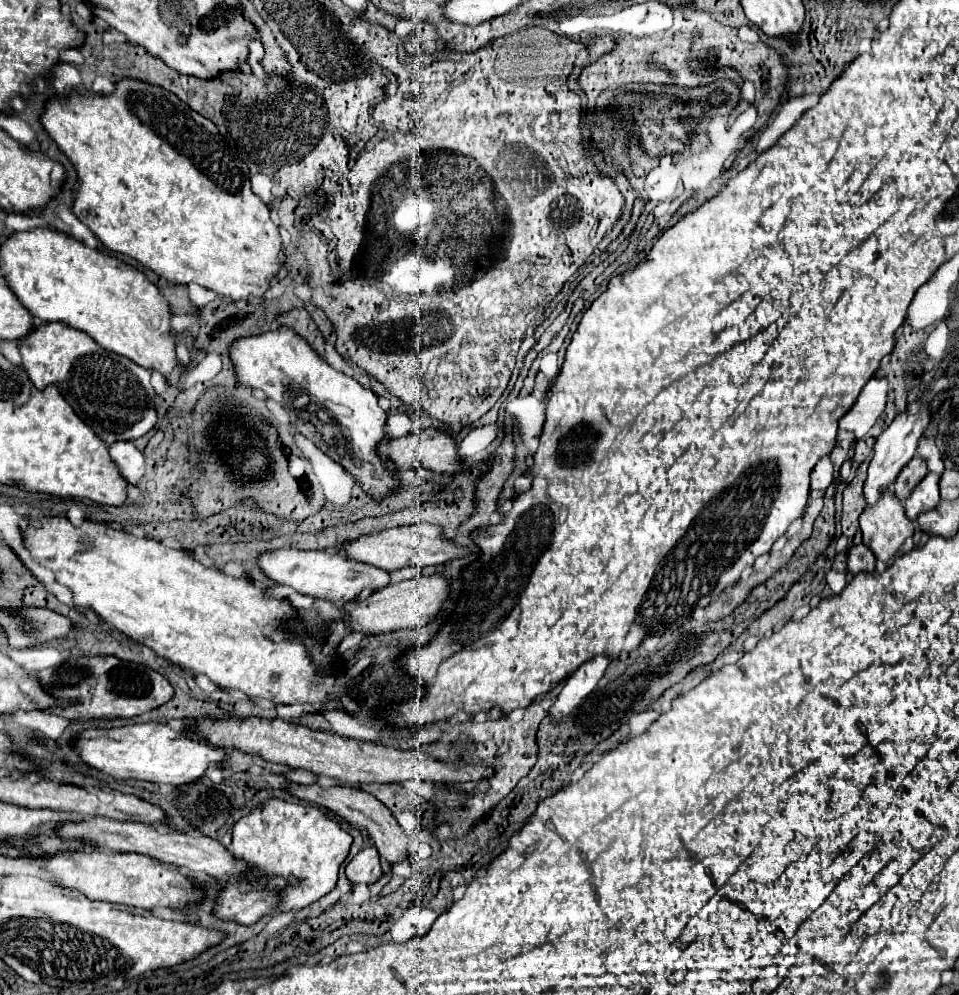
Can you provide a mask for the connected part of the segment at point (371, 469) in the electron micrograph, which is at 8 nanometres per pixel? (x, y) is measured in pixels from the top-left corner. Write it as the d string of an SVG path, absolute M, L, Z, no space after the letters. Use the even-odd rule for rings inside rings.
M291 326L233 340L229 358L241 384L259 388L267 398L281 404L291 424L329 458L339 462L369 494L381 498L395 490L397 482L389 476L387 462L375 452L377 444L387 438L383 432L387 416L377 404L377 396L365 390L355 378L329 366ZM345 410L351 410L351 414L347 416Z

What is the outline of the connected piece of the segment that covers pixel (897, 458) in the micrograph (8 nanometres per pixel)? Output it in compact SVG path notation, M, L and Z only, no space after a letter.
M929 406L921 408L915 416L909 416L909 414L899 414L891 424L889 428L877 438L875 446L873 446L873 458L869 462L869 470L867 470L867 480L863 484L863 496L865 496L865 504L873 506L881 496L883 492L895 482L895 478L899 476L899 472L903 470L905 464L909 464L909 460L915 456L915 450L917 450L917 442L921 438L921 434L925 432L925 426L929 424Z

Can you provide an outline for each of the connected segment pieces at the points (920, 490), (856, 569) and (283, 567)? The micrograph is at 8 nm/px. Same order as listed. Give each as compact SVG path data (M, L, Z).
M927 472L927 476L917 484L917 488L913 490L913 494L907 498L905 502L905 514L911 522L915 522L919 518L919 514L935 510L939 504L939 474Z
M863 544L853 546L847 554L847 572L849 574L859 574L859 572L873 572L875 568L875 556L871 556L871 550L865 548Z
M297 548L267 550L257 556L257 566L275 584L291 586L299 594L309 594L315 598L331 600L331 602L347 602L347 600L357 598L365 588L377 590L377 588L383 588L389 584L387 570L371 568L367 564L357 564L357 562L345 560L341 556L325 554L319 550L297 550Z

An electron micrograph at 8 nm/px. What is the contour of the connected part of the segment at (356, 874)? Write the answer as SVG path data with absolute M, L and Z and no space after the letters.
M367 846L363 848L345 868L345 874L349 878L351 884L375 884L381 876L381 864L379 864L379 854L375 850L375 846Z

